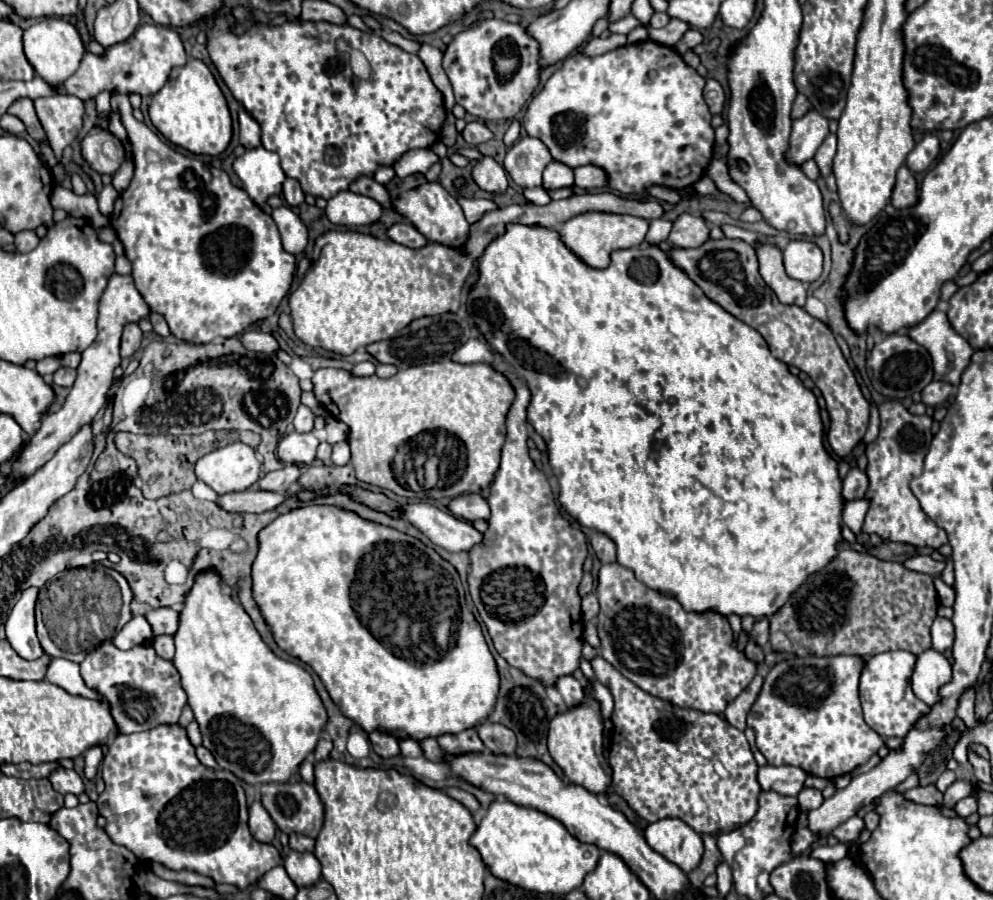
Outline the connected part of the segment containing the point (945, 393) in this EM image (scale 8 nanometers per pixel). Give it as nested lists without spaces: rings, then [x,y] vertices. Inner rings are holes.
[[[932,381],[932,383],[926,385],[924,391],[922,391],[922,403],[924,403],[924,405],[938,407],[938,405],[942,405],[942,403],[950,397],[952,389],[954,389],[954,387],[948,385],[946,381]]]

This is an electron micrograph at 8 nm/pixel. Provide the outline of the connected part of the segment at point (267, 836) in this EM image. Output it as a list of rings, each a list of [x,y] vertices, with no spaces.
[[[260,801],[250,805],[250,831],[260,843],[272,843],[276,835],[276,825]]]

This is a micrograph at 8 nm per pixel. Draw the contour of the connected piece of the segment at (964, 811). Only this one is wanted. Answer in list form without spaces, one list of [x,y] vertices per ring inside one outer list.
[[[966,797],[966,799],[958,801],[956,807],[954,807],[954,811],[956,811],[956,815],[962,817],[962,819],[966,819],[966,817],[972,815],[972,813],[976,813],[976,801],[974,801],[974,797]]]

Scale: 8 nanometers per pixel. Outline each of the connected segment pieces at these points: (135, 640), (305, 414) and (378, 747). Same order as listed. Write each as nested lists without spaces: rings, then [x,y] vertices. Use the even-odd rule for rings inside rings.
[[[134,615],[122,629],[120,633],[114,637],[114,645],[118,649],[132,649],[134,645],[140,643],[150,643],[154,639],[152,629],[148,625],[148,621],[140,615]]]
[[[300,405],[298,413],[294,417],[294,429],[298,433],[308,433],[308,431],[312,431],[312,427],[314,427],[314,413],[306,405]]]
[[[372,731],[370,735],[370,743],[374,747],[374,751],[380,755],[380,757],[394,757],[394,755],[400,755],[400,749],[396,745],[396,739],[388,733],[380,733],[380,731]]]

